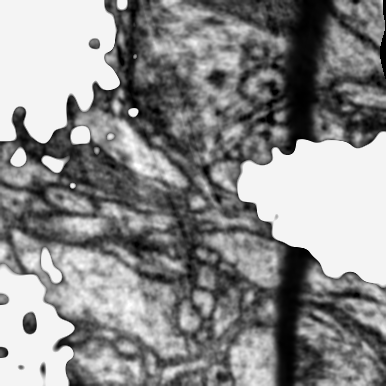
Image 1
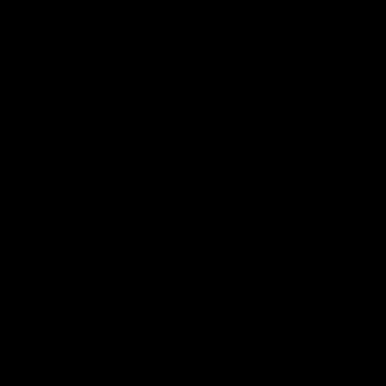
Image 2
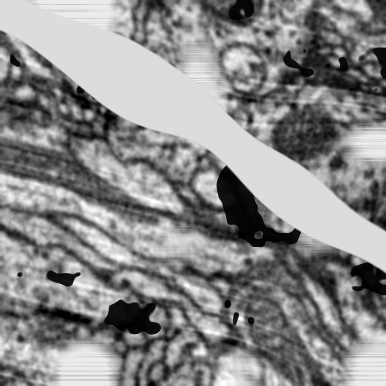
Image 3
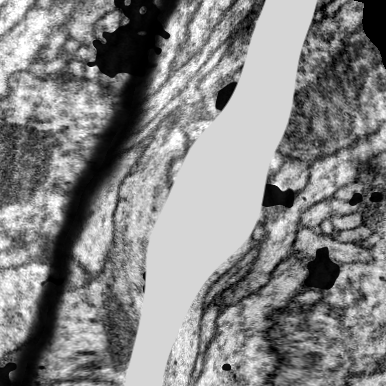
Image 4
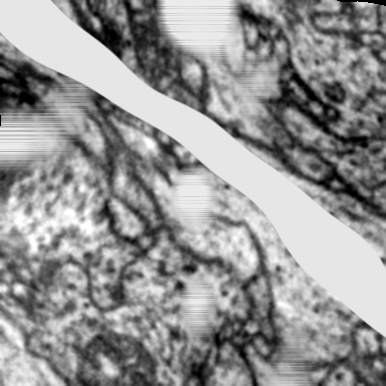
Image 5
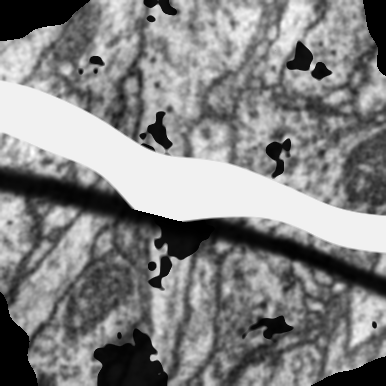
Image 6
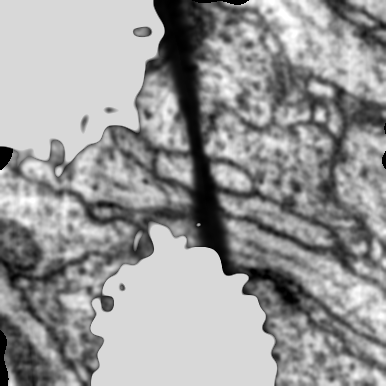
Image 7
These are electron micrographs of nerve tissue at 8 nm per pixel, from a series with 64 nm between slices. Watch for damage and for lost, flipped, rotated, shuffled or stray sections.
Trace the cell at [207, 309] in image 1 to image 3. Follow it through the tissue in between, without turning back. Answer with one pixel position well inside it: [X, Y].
[179, 321]

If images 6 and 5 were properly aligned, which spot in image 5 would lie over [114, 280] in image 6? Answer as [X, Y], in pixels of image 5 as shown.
[155, 61]

